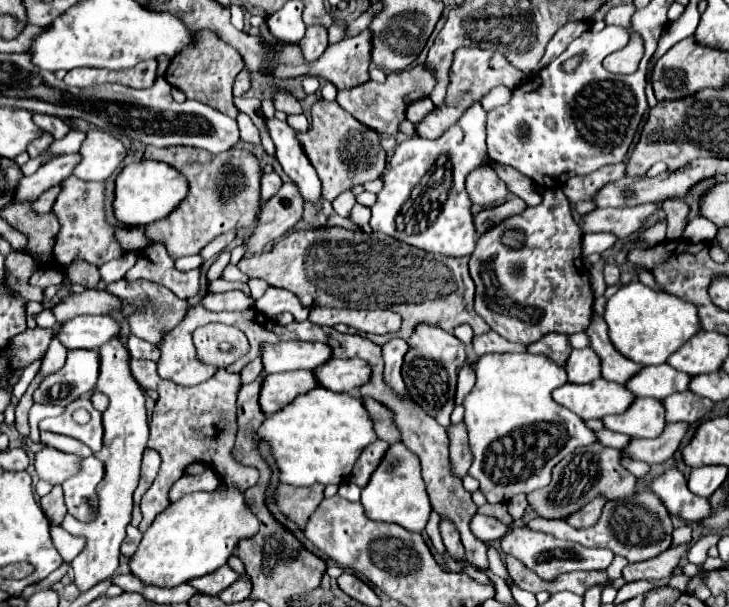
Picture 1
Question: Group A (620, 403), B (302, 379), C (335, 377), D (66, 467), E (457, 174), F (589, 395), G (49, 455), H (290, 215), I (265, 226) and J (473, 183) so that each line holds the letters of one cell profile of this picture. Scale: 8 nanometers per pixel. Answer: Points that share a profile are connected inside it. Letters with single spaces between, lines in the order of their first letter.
A F
B
C
D G
E
H I
J

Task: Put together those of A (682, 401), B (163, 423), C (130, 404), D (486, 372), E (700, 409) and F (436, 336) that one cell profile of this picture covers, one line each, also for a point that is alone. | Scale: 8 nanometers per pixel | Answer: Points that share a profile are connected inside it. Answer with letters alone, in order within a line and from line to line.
A E
B
C
D
F

